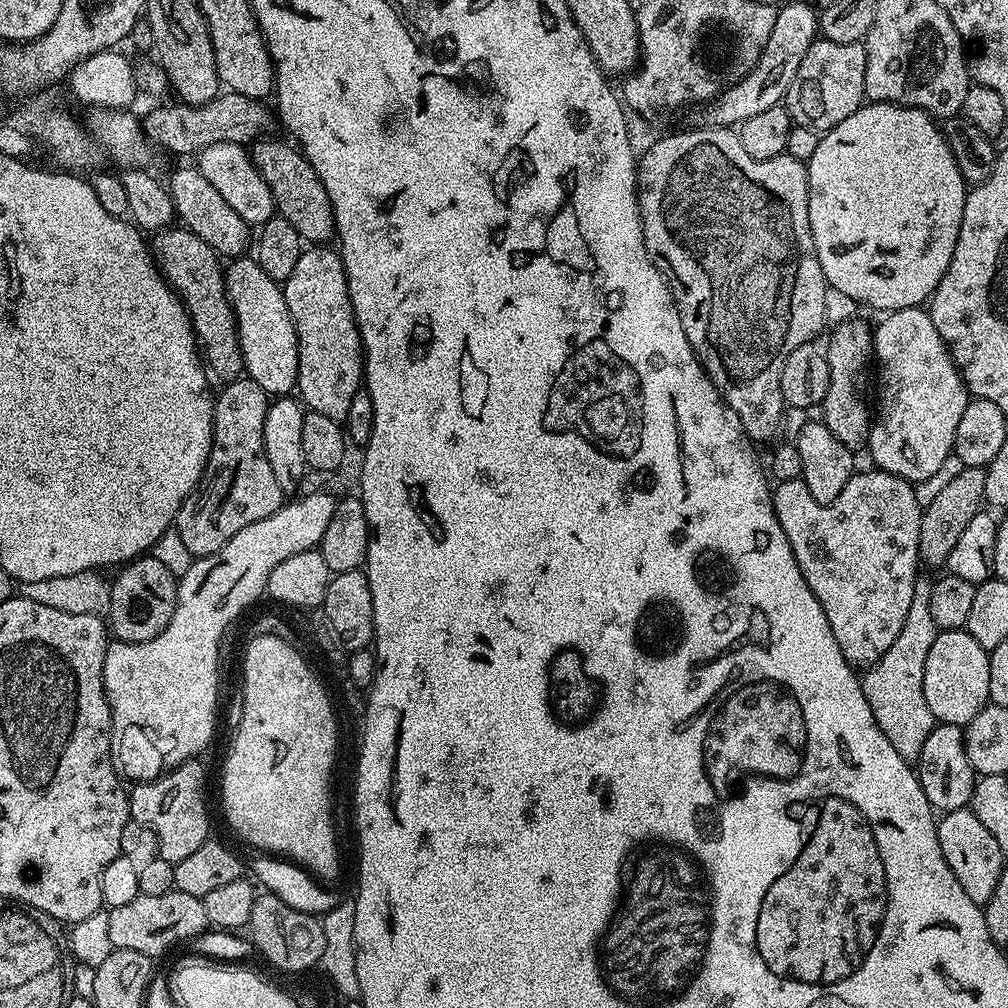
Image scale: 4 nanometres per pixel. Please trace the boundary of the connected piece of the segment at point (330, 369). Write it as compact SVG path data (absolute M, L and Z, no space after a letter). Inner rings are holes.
M312 246L301 251L298 263L290 278L283 281L286 306L290 310L290 318L296 327L298 350L300 351L300 369L296 379L296 388L301 401L311 411L326 414L326 418L343 422L346 414L350 414L350 402L354 402L354 394L362 386L364 378L364 343L354 318L354 310L348 293L346 270L340 260L339 251L328 249L328 246Z

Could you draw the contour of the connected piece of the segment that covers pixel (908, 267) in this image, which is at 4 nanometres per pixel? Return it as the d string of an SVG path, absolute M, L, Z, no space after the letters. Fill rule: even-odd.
M868 102L821 135L806 167L810 230L829 288L850 294L857 305L881 308L884 314L921 307L954 258L966 195L958 162L946 146L941 125L920 108Z

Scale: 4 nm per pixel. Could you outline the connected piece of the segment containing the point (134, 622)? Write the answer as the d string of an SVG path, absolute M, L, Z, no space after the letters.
M151 554L137 556L117 572L120 573L116 580L111 581L112 597L107 614L111 635L116 640L137 644L162 634L176 609L177 577L172 576L170 570L166 570L166 566L162 566L162 562Z

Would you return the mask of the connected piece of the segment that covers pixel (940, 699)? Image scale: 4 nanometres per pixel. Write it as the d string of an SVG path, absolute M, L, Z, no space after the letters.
M966 630L937 631L934 646L930 646L930 654L926 654L922 690L926 694L926 706L930 706L930 714L937 722L966 726L990 702L989 649L978 646Z

